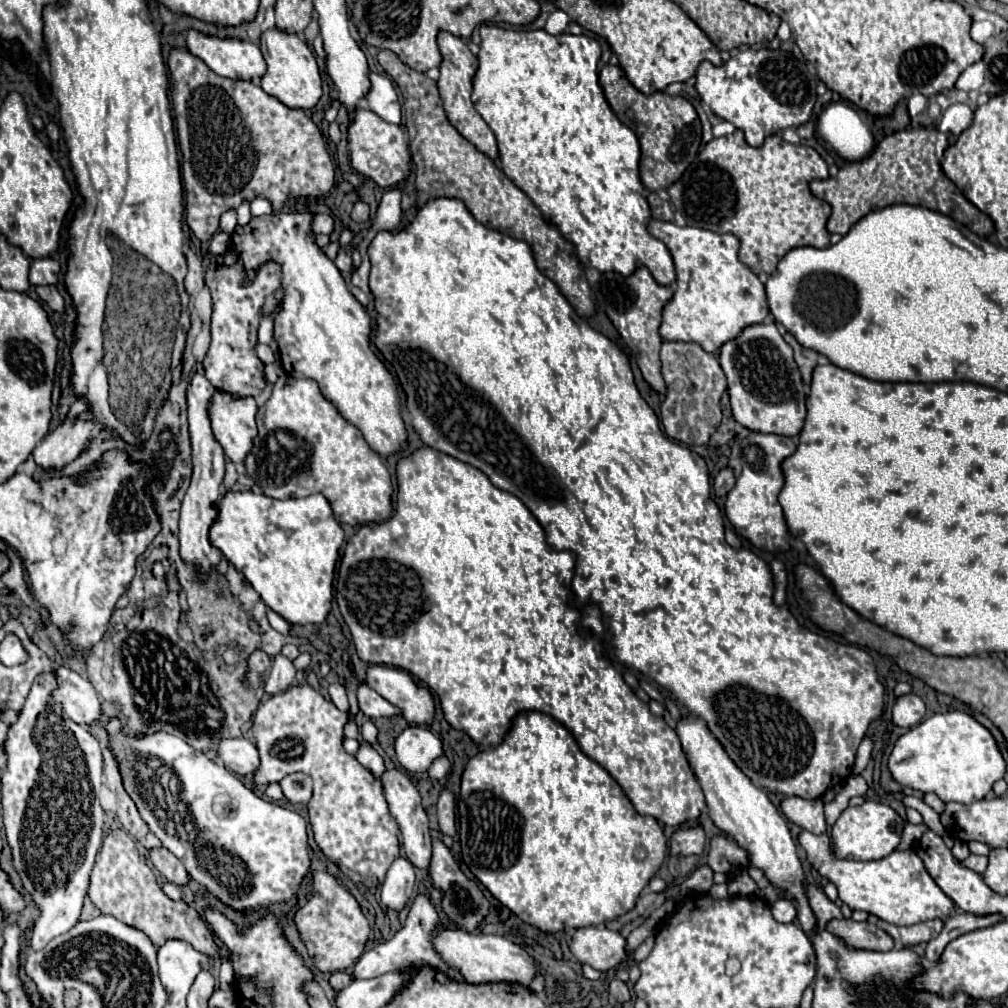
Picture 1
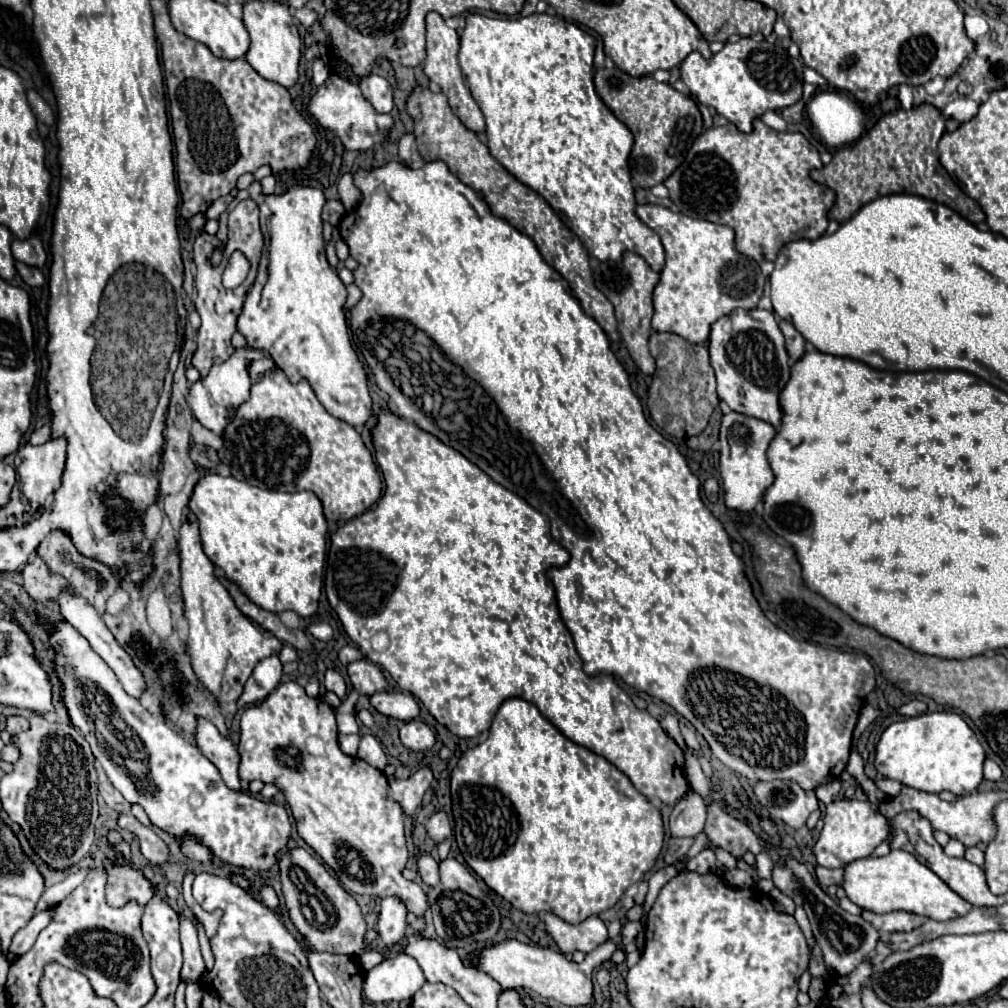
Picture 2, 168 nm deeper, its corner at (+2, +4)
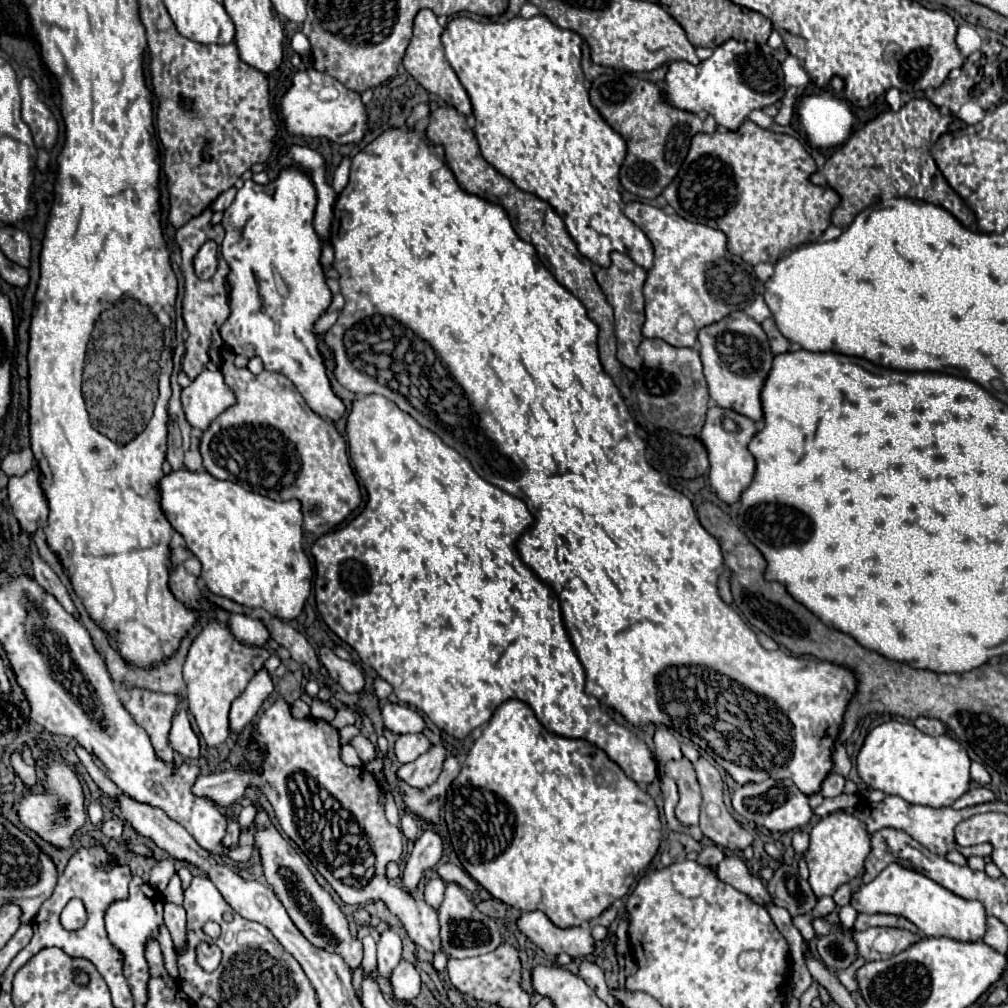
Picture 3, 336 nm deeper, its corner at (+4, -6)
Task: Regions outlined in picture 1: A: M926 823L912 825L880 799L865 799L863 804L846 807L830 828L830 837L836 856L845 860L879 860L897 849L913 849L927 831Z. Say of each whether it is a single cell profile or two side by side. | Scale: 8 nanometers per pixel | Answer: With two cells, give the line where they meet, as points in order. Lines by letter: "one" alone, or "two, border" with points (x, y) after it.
A: two, border (907, 823), (902, 830), (901, 839), (897, 845), (898, 848)

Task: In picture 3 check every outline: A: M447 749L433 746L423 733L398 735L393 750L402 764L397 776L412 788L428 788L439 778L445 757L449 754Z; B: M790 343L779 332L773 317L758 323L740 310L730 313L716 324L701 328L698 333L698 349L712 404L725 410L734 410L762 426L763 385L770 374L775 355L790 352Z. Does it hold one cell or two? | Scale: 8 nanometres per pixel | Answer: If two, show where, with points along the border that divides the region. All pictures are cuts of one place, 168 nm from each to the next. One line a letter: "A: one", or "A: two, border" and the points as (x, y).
A: two, border (432, 746), (411, 761), (402, 764)
B: two, border (761, 323), (761, 327), (767, 336), (769, 348), (775, 354)

